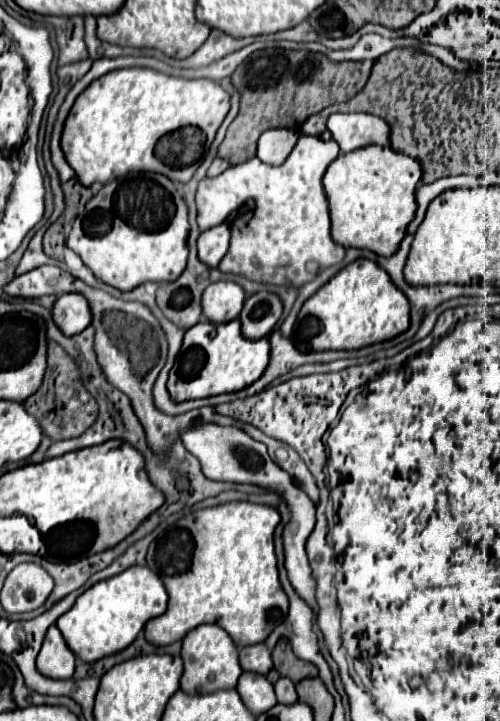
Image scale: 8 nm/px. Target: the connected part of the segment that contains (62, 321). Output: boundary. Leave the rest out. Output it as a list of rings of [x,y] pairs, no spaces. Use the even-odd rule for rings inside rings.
[[[63,294],[53,306],[53,320],[63,334],[75,336],[91,324],[91,304],[83,294]]]

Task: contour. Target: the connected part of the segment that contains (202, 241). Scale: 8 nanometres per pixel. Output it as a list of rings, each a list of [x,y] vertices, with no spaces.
[[[219,224],[215,228],[209,228],[201,232],[197,246],[199,246],[199,260],[205,262],[207,266],[219,266],[223,256],[229,250],[229,240],[231,240],[231,230],[229,224]]]

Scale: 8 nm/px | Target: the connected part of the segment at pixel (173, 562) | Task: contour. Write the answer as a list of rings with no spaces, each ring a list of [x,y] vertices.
[[[227,502],[191,512],[169,526],[163,536],[155,538],[147,552],[147,566],[155,570],[163,580],[169,592],[169,608],[159,618],[147,622],[145,638],[155,646],[167,646],[183,640],[185,634],[195,626],[211,622],[219,624],[239,648],[265,642],[271,630],[287,618],[289,606],[279,582],[277,556],[273,546],[273,532],[279,522],[281,514],[273,506],[253,502]]]

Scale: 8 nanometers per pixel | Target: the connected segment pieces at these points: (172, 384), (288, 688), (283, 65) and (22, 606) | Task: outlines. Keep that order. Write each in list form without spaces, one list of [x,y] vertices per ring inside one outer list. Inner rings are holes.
[[[239,320],[223,324],[199,322],[193,328],[189,328],[183,338],[179,358],[169,372],[167,388],[171,398],[177,402],[235,392],[259,380],[259,376],[263,376],[263,372],[267,370],[269,360],[271,360],[269,338],[265,336],[259,340],[247,340],[241,332]]]
[[[279,678],[275,682],[275,694],[277,694],[279,704],[295,704],[297,702],[295,684],[289,678]]]
[[[265,48],[259,52],[253,52],[231,76],[233,86],[241,92],[241,110],[239,116],[233,120],[233,124],[227,130],[227,136],[223,144],[219,146],[219,156],[229,158],[231,164],[241,164],[255,156],[257,138],[261,132],[269,128],[291,128],[299,130],[301,124],[311,116],[321,112],[323,108],[339,102],[351,100],[355,94],[363,90],[363,86],[369,80],[371,74],[371,60],[363,62],[333,62],[327,56],[321,56],[319,52],[307,52],[307,50],[283,50],[283,48]]]
[[[35,562],[19,564],[5,580],[1,590],[1,604],[11,614],[31,612],[45,604],[53,586],[55,582],[43,566]]]

